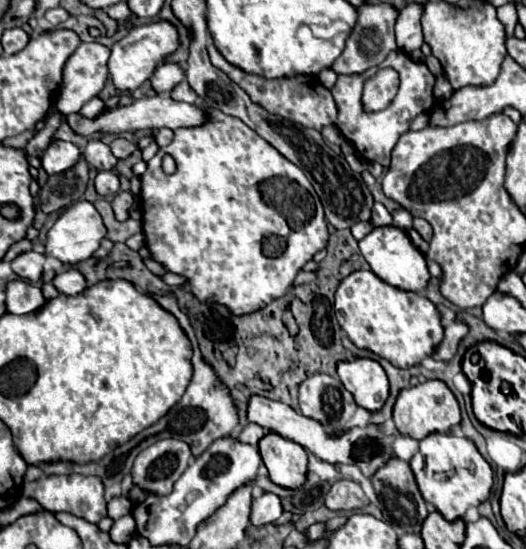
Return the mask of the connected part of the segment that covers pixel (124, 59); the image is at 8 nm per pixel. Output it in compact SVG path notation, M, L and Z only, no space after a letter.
M168 21L134 27L134 29L130 29L130 33L124 39L120 39L112 45L112 53L108 59L108 77L112 79L112 83L118 91L134 91L146 79L150 79L154 69L160 63L164 63L166 57L170 53L174 53L176 49L178 49L178 31Z

